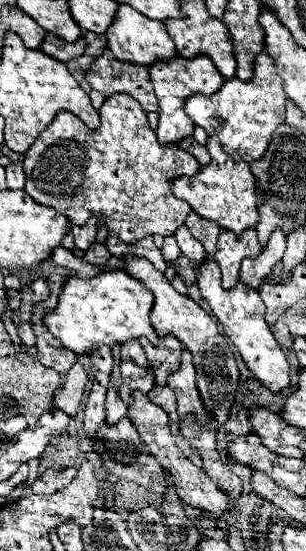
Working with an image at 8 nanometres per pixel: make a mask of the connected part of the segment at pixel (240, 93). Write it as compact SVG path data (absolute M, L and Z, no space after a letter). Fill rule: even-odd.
M261 50L255 58L253 76L249 80L233 76L227 78L223 86L211 96L191 94L185 102L185 112L197 126L205 128L209 136L217 136L229 156L251 162L263 156L275 128L285 122L285 98L283 82L275 72L273 58Z

